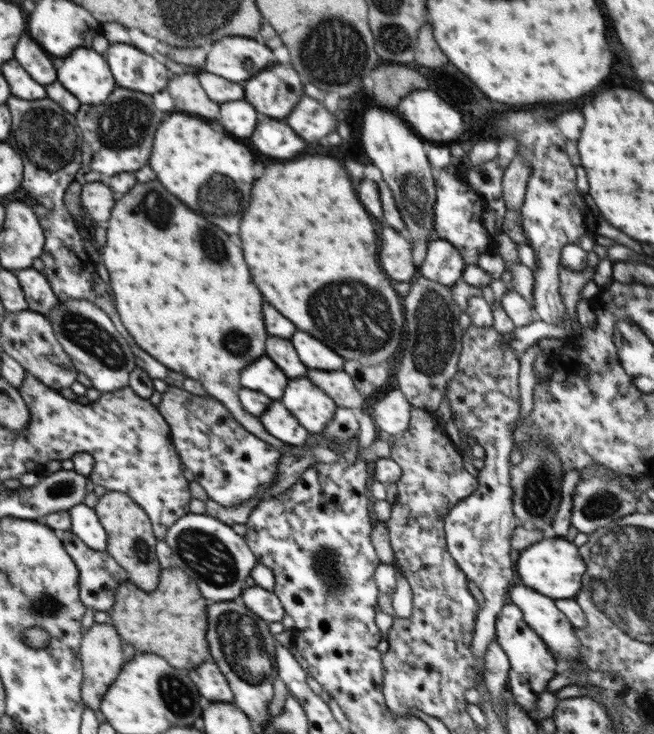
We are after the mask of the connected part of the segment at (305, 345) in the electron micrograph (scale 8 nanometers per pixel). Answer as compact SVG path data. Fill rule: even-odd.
M298 330L290 339L300 360L307 368L324 368L324 370L332 368L332 371L343 368L344 358L338 356L336 352L332 352L328 346L324 346L316 338L312 338L310 334Z

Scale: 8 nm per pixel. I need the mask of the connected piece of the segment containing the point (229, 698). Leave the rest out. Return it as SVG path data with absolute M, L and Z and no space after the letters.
M206 660L206 664L200 664L196 670L190 672L190 678L198 686L200 696L204 696L210 703L234 702L235 696L214 662Z

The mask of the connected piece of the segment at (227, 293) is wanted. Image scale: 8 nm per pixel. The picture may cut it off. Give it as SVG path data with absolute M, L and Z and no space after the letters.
M158 180L137 183L132 187L115 202L110 218L103 225L108 234L102 252L104 266L110 272L110 286L118 314L136 344L170 370L198 380L209 396L225 405L230 414L256 438L272 447L280 445L280 441L264 428L259 417L244 410L239 399L242 387L240 372L266 354L264 346L270 335L262 318L262 296L250 280L248 266L236 242L232 242L224 230L208 224L208 220L184 206Z

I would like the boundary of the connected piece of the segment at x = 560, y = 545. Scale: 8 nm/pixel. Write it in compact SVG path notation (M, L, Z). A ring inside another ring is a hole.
M544 538L528 546L522 552L522 556L518 556L515 566L524 586L554 600L576 598L576 592L580 590L582 574L586 572L586 566L578 554L578 548L562 538Z

